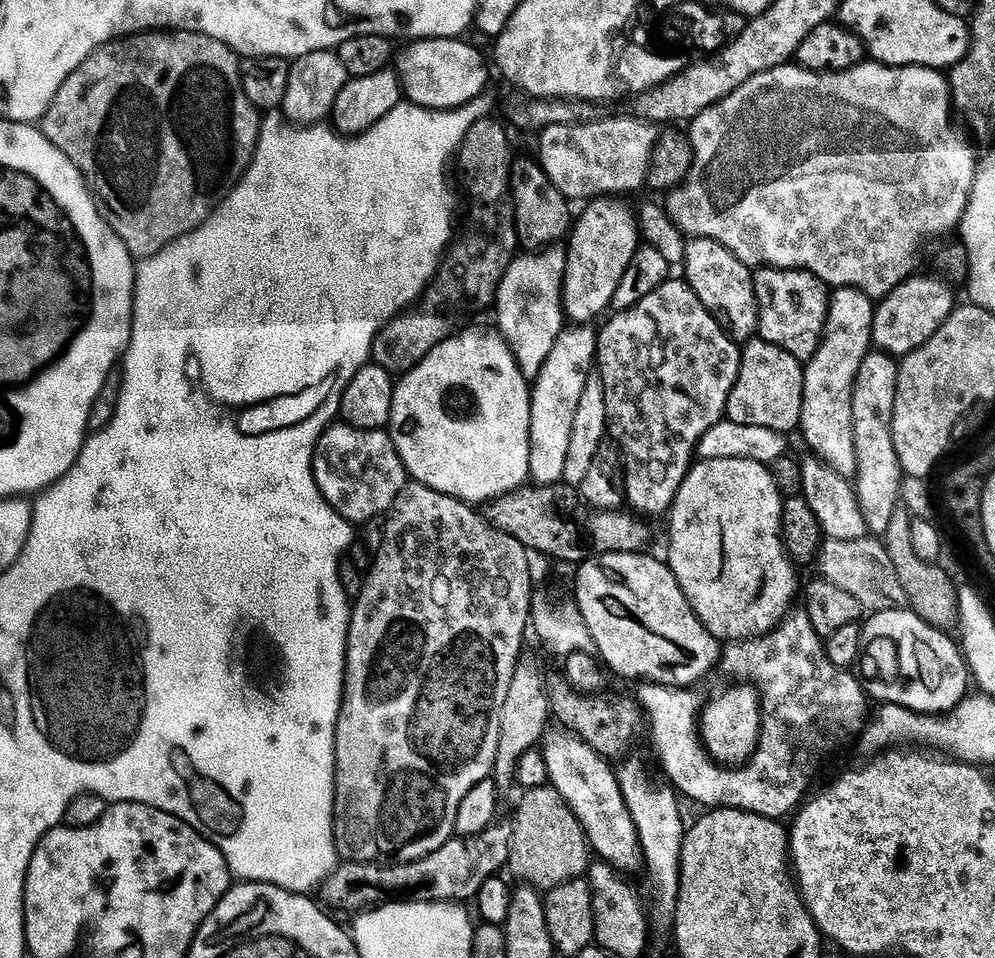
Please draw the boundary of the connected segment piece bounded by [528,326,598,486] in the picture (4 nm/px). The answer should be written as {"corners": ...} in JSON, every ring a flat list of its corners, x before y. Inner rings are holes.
{"corners":[[592,326,565,327,531,387,532,417,528,475,535,485,545,483,544,468,556,468,556,476,560,478,566,474,564,463,566,456,570,454,570,436,574,434,574,418,581,408,582,390,586,390,586,382,588,377,593,375,597,360,597,329]]}

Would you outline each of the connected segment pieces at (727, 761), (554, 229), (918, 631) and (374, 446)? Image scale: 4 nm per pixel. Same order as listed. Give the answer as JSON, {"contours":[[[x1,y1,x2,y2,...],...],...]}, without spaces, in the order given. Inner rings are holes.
{"contours":[[[737,683,737,688,720,692,708,705,703,705,698,720,702,743,713,760,725,766,742,766,754,756,761,743,761,693,751,683]],[[517,159,513,163,510,191,516,210,516,233,520,239,521,249,529,253,551,249,559,245,571,233,574,223,574,211,572,212,571,208,573,205,559,192,558,187,554,186,535,159]],[[911,610,878,612,869,615,867,620,862,628,864,651,858,672,873,701,897,704,921,714,947,714,969,695,968,661,951,635,930,627]],[[347,422,333,423,331,428,324,431,322,438,316,443,312,469,326,502,337,514,346,518,349,524,353,526,368,524,371,520,378,519,377,521,379,521,381,518,387,517,394,506,395,500,410,482,406,466,387,431,368,432,365,428,353,428]]]}

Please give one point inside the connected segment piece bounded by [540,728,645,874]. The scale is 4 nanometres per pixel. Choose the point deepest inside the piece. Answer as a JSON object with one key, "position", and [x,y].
{"position":[588,784]}

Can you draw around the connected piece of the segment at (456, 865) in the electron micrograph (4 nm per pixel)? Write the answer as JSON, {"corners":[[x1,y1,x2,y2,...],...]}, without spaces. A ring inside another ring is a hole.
{"corners":[[497,822,476,836,457,835,446,841,438,850,434,850,434,854,421,860,409,860,397,864,341,863,320,885,319,899,329,909,345,908,346,911,352,912,351,914,359,914,373,906,395,901,396,892,405,892,408,895,405,897,413,901,430,904,475,901,478,890,482,890,482,882,507,869,512,830,511,823]]}

